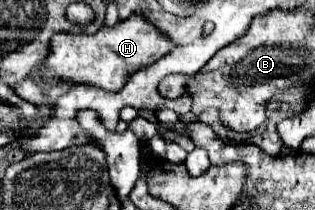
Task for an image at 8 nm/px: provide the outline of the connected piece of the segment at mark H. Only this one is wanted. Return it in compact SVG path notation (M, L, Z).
M132 16L126 22L118 22L116 28L106 28L94 36L72 36L72 34L54 34L48 42L48 56L44 68L40 70L42 82L48 86L60 84L86 84L96 86L108 92L118 92L130 74L142 66L150 66L154 60L162 58L174 44L156 30L150 22L140 16Z

